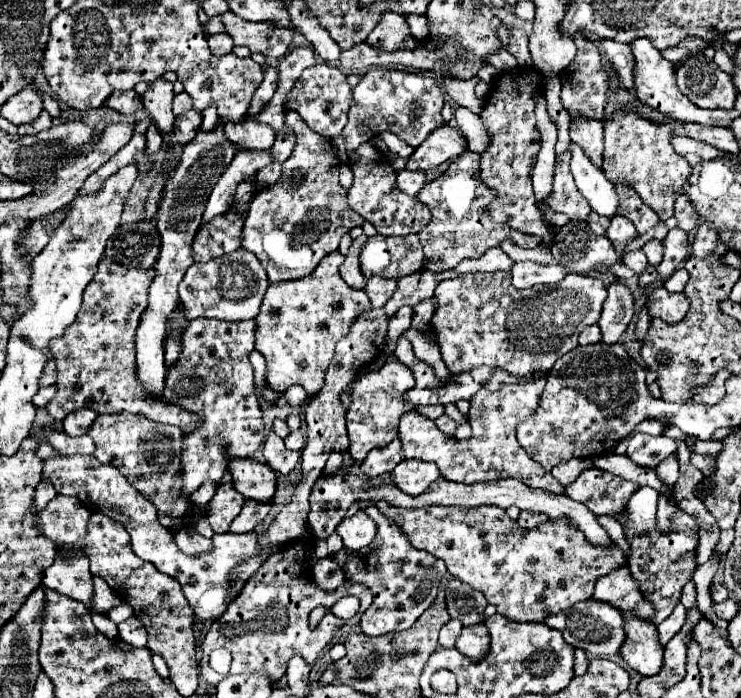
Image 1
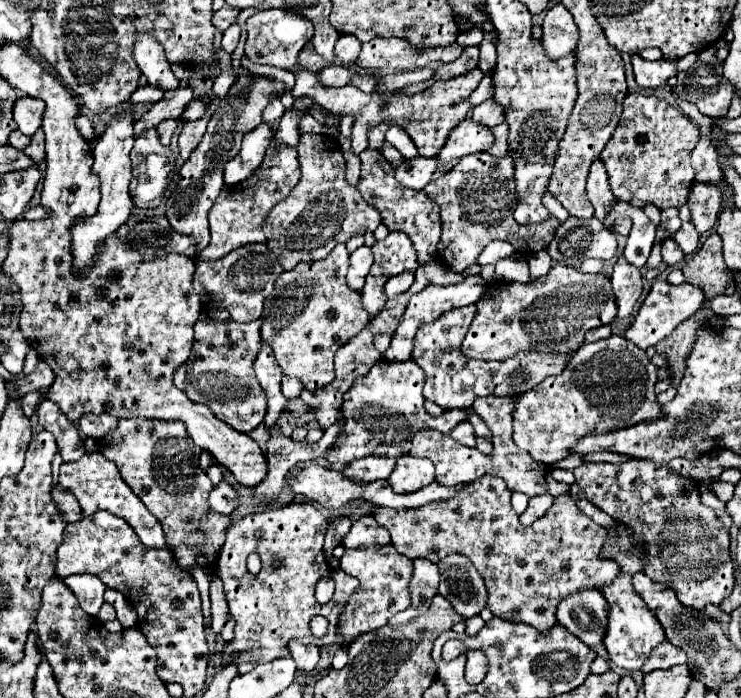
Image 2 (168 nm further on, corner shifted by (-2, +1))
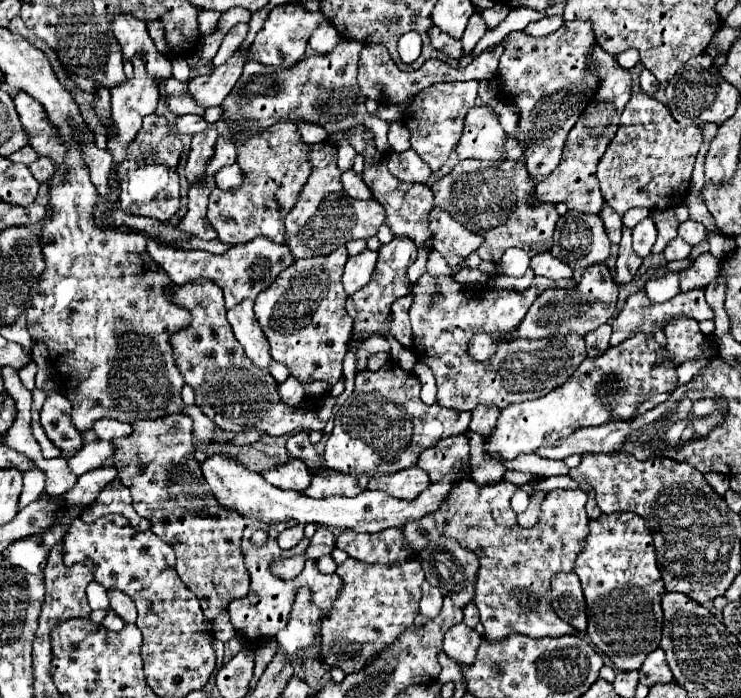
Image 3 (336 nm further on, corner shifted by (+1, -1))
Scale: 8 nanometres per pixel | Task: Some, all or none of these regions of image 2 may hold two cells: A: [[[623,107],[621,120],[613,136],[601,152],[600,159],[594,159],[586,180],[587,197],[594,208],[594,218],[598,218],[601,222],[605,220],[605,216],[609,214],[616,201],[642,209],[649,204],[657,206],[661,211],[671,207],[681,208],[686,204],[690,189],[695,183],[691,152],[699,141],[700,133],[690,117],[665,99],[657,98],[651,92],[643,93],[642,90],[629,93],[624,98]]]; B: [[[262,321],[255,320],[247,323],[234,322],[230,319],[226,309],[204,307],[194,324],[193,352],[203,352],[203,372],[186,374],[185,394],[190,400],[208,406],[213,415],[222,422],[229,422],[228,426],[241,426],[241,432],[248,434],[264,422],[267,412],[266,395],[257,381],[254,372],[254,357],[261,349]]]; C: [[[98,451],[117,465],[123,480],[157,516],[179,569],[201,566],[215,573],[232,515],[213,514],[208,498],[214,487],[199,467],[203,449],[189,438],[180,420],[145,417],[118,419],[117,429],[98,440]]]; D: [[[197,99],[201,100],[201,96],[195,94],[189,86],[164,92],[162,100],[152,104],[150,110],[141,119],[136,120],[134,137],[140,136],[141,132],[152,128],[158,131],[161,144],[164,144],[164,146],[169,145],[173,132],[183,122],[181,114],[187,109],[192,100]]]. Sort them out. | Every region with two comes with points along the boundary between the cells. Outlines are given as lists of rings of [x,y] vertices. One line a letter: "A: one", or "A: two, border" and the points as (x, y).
A: two, border (600, 159), (606, 172), (610, 191), (616, 200)
B: one
C: one
D: two, border (180, 117), (164, 119), (156, 129)

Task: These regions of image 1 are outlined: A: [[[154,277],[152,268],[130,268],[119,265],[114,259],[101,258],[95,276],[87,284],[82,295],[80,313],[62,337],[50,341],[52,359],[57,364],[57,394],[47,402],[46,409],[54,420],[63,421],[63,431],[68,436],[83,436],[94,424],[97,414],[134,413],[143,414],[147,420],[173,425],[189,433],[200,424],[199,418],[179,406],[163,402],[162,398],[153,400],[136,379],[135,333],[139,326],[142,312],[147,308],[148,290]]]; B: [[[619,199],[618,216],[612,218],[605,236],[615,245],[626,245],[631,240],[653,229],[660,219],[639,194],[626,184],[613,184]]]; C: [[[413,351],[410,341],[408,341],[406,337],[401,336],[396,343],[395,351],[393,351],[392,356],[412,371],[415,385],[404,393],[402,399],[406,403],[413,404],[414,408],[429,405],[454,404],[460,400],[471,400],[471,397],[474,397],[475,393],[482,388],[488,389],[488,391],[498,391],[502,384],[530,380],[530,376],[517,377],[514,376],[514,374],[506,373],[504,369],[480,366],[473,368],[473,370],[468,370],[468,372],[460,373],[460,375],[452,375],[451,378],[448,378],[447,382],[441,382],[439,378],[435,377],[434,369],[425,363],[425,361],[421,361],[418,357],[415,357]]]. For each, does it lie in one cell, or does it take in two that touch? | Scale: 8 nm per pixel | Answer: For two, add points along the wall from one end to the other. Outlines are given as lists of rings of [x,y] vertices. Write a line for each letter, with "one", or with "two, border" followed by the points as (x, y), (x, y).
A: two, border (96, 414), (90, 408), (82, 407), (68, 413), (62, 420)
B: two, border (618, 216), (625, 216), (632, 223), (638, 234)
C: one

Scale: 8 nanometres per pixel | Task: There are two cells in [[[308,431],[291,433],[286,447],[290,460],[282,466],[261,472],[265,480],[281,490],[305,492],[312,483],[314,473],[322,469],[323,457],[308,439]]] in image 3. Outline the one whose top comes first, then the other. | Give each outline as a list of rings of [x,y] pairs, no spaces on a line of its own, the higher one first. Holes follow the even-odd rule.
[[[301,430],[299,432],[291,433],[286,447],[291,458],[299,458],[306,465],[309,470],[317,473],[322,469],[323,457],[313,447],[308,439],[308,431]]]
[[[290,458],[282,466],[272,467],[261,472],[265,480],[281,490],[295,490],[305,492],[312,483],[315,472],[299,458]]]

